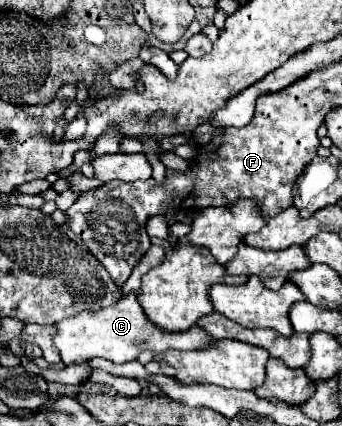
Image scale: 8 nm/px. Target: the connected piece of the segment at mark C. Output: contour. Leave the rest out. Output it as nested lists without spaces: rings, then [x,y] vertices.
[[[129,293],[121,301],[97,309],[97,311],[83,311],[69,319],[63,319],[55,323],[57,333],[53,335],[53,343],[61,353],[61,359],[65,365],[81,365],[87,363],[91,357],[103,357],[113,363],[127,363],[135,361],[137,355],[145,349],[151,349],[155,353],[163,353],[167,349],[201,349],[213,339],[203,329],[189,329],[185,333],[161,333],[161,329],[153,329],[149,321],[145,321],[145,313],[141,313],[139,301],[135,293]]]

